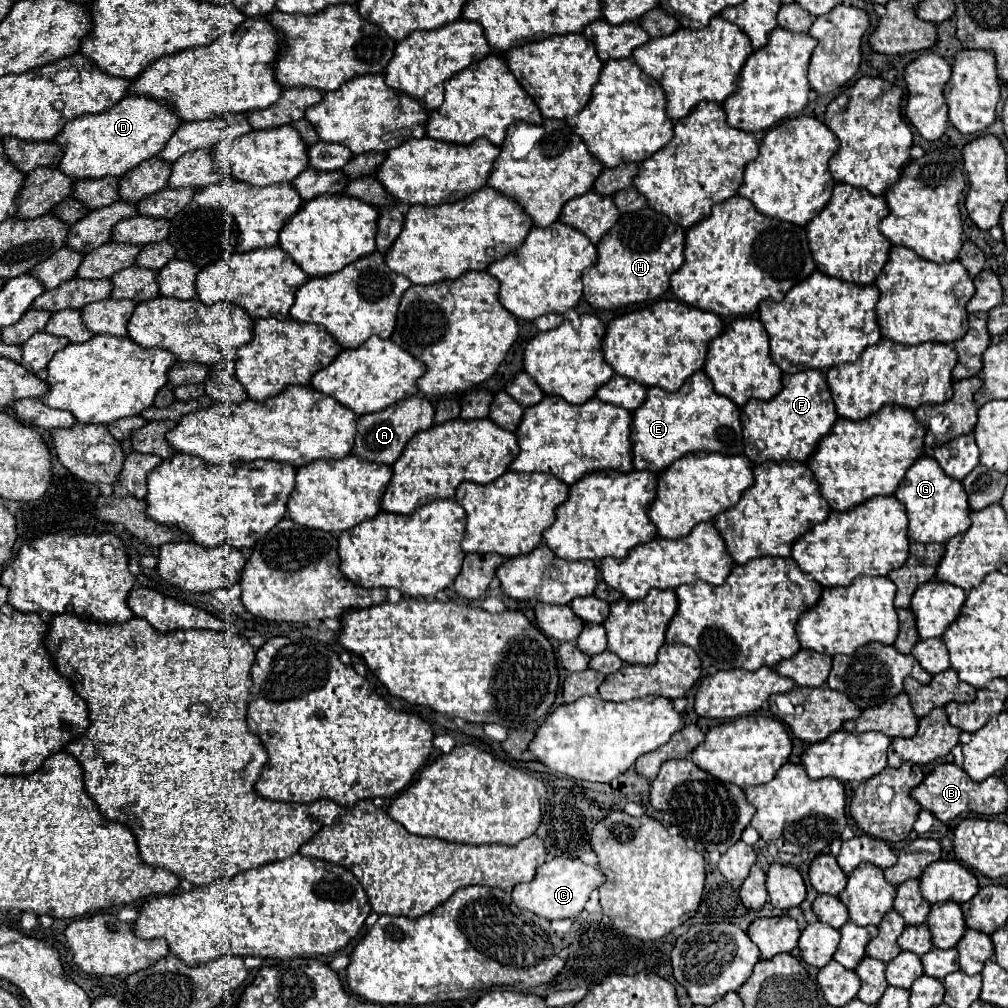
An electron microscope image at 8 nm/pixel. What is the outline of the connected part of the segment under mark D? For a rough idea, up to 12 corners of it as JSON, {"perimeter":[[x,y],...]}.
{"perimeter":[[126,95],[54,137],[72,179],[122,177],[180,119]]}

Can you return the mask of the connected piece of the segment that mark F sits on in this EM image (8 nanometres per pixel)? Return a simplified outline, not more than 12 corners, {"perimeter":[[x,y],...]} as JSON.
{"perimeter":[[822,371],[741,408],[744,453],[806,461],[838,413]]}

